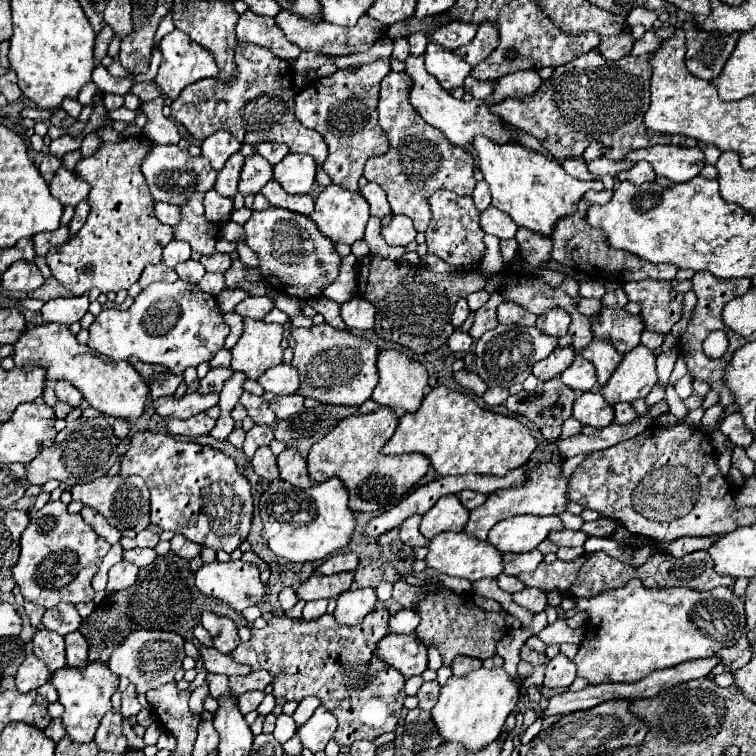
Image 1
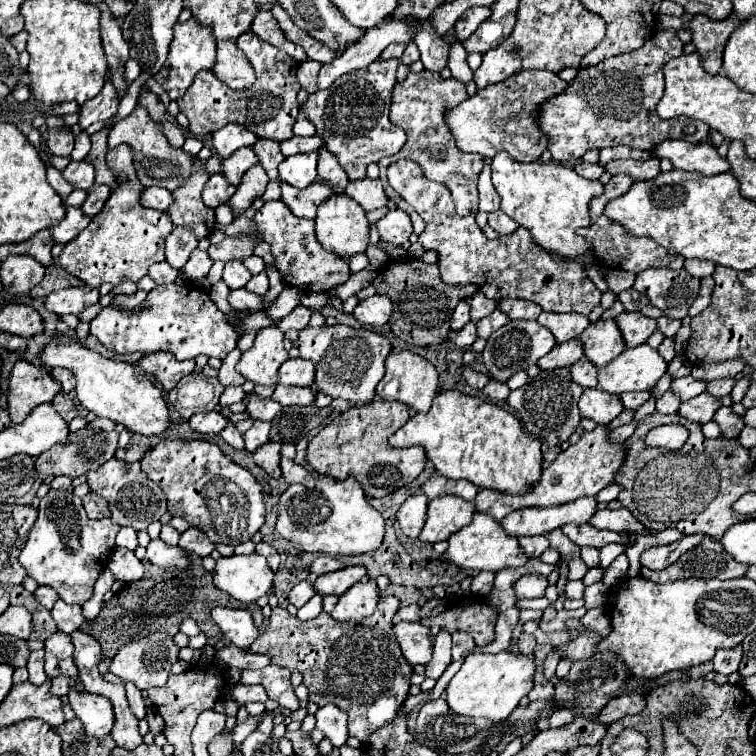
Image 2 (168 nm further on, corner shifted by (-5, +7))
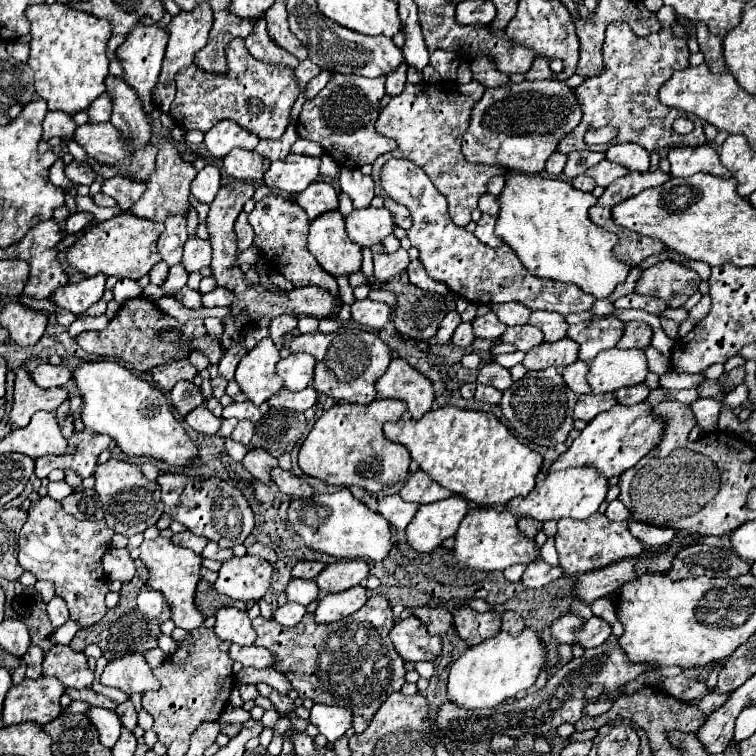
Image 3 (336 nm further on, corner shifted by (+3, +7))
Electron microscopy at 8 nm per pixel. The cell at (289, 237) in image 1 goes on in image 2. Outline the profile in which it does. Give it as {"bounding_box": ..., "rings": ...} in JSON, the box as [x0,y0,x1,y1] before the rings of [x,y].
{"bounding_box":[255,200,351,294],"rings":[[[281,200],[265,202],[255,214],[255,224],[261,238],[271,246],[275,268],[281,272],[285,284],[295,286],[305,294],[327,292],[333,286],[347,282],[351,276],[345,260],[337,260],[333,252],[325,252],[321,244],[317,244],[317,236],[313,236],[313,220],[297,218]]]}

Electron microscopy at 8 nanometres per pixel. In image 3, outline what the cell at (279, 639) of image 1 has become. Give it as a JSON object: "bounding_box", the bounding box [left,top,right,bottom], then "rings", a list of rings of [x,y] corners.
{"bounding_box":[253,596,405,732],"rings":[[[371,596],[357,614],[347,616],[345,620],[333,624],[317,624],[313,614],[305,614],[297,626],[285,628],[275,620],[265,620],[259,616],[253,620],[253,628],[257,632],[255,646],[263,646],[273,652],[273,656],[277,658],[275,668],[289,678],[289,682],[293,684],[293,688],[299,692],[301,698],[311,698],[313,702],[339,704],[351,708],[353,730],[363,732],[369,726],[371,718],[375,716],[377,708],[387,700],[387,696],[399,692],[401,686],[405,684],[405,662],[395,652],[389,638],[389,632],[395,624],[393,618],[395,616],[391,612],[391,604],[387,602],[385,596]]]}

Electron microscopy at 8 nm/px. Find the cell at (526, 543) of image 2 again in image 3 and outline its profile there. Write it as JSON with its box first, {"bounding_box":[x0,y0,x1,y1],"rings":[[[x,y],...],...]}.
{"bounding_box":[519,516,543,538],"rings":[[[523,516],[523,518],[519,520],[519,530],[521,530],[527,538],[535,538],[535,534],[541,530],[541,526],[543,526],[543,522],[539,522],[539,520],[529,520],[527,516]]]}

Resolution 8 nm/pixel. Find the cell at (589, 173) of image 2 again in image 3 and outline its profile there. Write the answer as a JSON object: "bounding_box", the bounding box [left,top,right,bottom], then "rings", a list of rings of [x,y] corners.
{"bounding_box":[571,174,595,192],"rings":[[[581,174],[581,176],[573,178],[573,180],[571,180],[571,184],[573,184],[575,188],[579,188],[581,192],[591,192],[591,190],[595,188],[595,180],[593,180],[593,178],[589,178],[589,176],[585,176],[585,174]]]}

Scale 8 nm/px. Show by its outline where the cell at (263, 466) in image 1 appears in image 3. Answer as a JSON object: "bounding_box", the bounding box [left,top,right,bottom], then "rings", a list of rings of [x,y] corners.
{"bounding_box":[243,448,277,484],"rings":[[[253,448],[245,454],[243,466],[247,468],[247,472],[253,474],[253,478],[269,484],[271,482],[271,470],[277,466],[277,458],[273,458],[263,448]]]}

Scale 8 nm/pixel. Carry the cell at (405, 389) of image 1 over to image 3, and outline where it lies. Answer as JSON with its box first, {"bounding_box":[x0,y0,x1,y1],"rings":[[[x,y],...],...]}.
{"bounding_box":[377,358,435,420],"rings":[[[393,358],[387,372],[377,380],[377,396],[407,402],[411,418],[419,420],[425,412],[431,410],[435,392],[429,380],[421,376],[421,372],[409,368],[405,360]]]}

